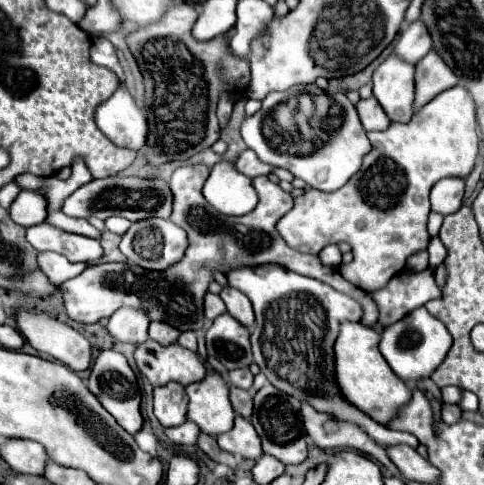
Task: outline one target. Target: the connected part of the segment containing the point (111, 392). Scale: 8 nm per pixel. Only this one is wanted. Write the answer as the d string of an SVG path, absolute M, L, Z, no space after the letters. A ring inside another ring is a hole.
M105 349L99 353L99 357L93 363L91 375L89 375L89 385L91 393L97 395L97 399L101 401L101 405L117 419L117 423L127 431L127 433L137 433L143 425L143 417L139 413L139 405L141 405L141 393L139 393L139 385L137 385L137 377L133 373L133 369L129 367L125 355L121 355L119 351L113 349Z

